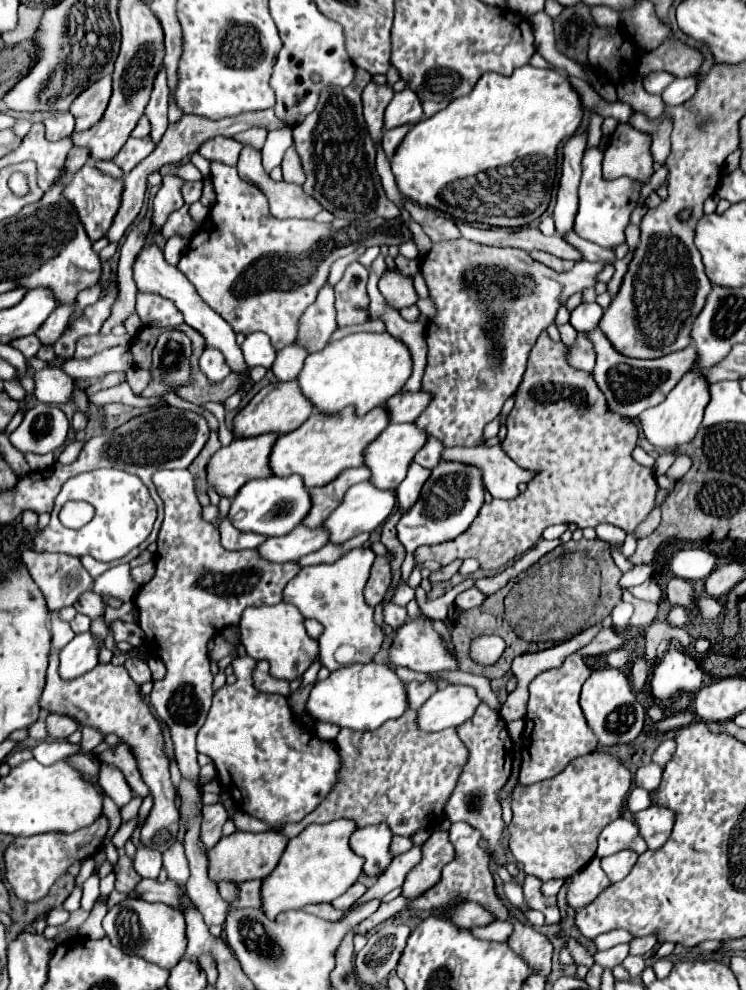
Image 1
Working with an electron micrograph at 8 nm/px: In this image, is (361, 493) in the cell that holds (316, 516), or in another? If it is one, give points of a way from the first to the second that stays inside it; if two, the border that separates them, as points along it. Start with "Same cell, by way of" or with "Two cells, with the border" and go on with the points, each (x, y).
Two cells, with the border (321, 527), (322, 522), (340, 505), (340, 502), (344, 499), (344, 494), (352, 486), (368, 481)

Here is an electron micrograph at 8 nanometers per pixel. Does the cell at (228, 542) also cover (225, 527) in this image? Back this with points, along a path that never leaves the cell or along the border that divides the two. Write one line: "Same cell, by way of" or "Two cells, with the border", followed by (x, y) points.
Same cell, by way of (227, 535)

